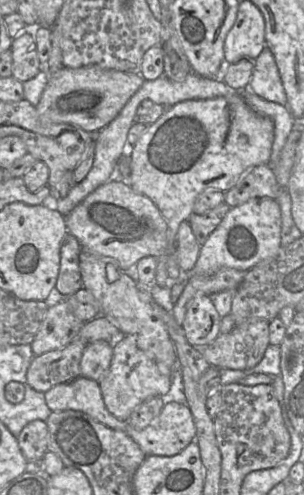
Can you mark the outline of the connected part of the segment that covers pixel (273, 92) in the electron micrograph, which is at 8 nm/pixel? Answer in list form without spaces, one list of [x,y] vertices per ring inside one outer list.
[[[265,47],[258,57],[248,89],[259,97],[286,106],[287,96],[273,53]]]

